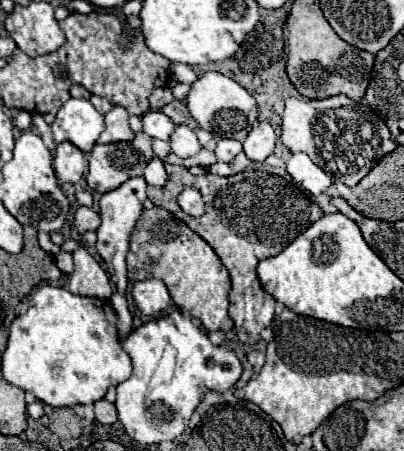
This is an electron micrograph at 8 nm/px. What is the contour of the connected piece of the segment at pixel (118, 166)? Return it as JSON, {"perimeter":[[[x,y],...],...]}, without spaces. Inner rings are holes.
{"perimeter":[[[137,132],[135,138],[131,142],[113,142],[113,144],[97,144],[91,150],[89,156],[89,172],[87,172],[87,184],[89,188],[97,190],[99,194],[111,192],[117,186],[121,186],[125,180],[135,178],[135,176],[143,176],[145,164],[155,158],[153,150],[151,150],[151,136],[145,132]]]}

